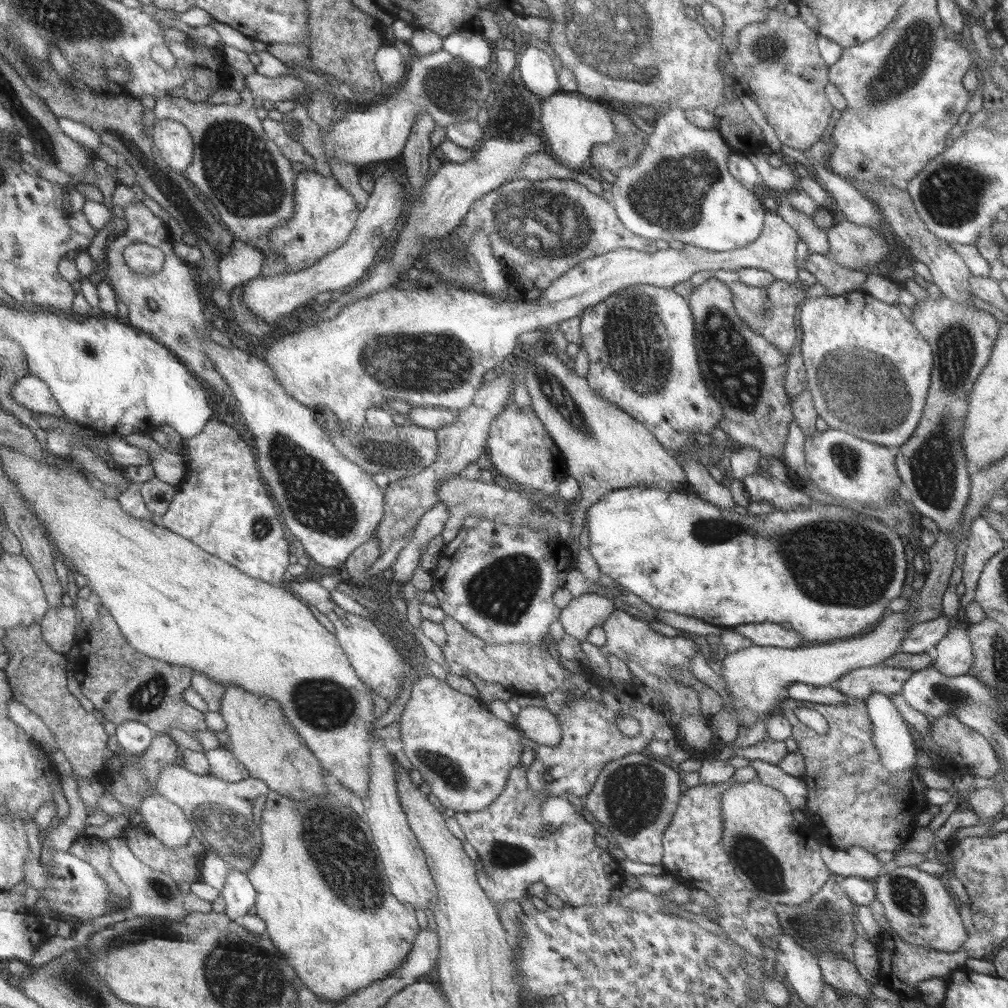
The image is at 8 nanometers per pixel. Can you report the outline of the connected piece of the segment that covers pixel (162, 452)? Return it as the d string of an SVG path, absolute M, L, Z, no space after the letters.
M137 432L124 437L124 439L126 439L127 444L136 446L150 455L151 468L160 480L174 486L178 486L185 481L190 471L186 467L186 460L182 454L168 452L158 442L154 441L150 433Z

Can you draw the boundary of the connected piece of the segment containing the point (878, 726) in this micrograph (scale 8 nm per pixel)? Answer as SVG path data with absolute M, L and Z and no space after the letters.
M875 692L865 698L873 722L873 741L888 770L906 770L916 764L915 743L902 714L888 695Z

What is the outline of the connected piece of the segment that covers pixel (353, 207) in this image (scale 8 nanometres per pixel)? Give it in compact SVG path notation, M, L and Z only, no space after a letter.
M308 170L296 173L295 182L295 214L285 223L276 225L269 234L269 246L279 254L279 259L264 254L259 276L288 274L310 268L328 253L340 248L357 224L361 208L355 196L340 186L337 178Z

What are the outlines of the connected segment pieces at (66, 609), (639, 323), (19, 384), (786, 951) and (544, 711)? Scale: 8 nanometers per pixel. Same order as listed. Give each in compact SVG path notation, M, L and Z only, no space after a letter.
M76 606L49 607L40 622L42 636L56 652L66 655L76 644L74 629L78 623Z
M649 284L619 290L606 301L584 310L580 348L588 353L588 383L592 391L638 419L674 455L684 455L696 434L708 435L724 420L723 406L704 383L695 345L695 320L689 302L676 291Z
M32 374L16 380L10 390L10 395L14 401L30 409L34 414L48 414L57 418L64 416L64 412L52 397L50 388L40 378Z
M783 930L782 935L776 939L775 956L784 966L786 978L795 988L807 1007L814 1007L818 999L822 999L822 985L825 983L821 968L817 963L817 958L807 949L799 945L787 930Z
M526 706L515 715L518 730L546 746L556 746L563 737L557 715L547 707Z

